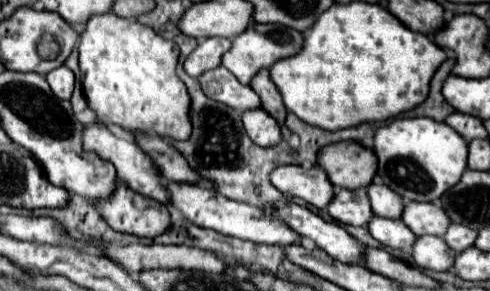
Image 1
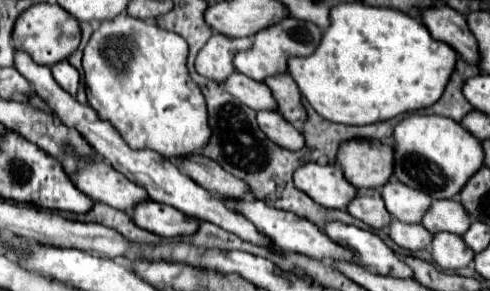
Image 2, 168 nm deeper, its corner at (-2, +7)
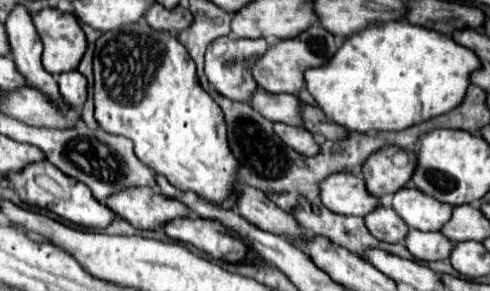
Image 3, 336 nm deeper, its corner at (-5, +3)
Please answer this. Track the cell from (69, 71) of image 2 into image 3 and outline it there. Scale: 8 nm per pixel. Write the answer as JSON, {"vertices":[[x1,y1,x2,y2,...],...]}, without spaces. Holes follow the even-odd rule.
{"vertices":[[77,70,63,72,59,76,59,92,61,92,61,96,67,104,71,104,73,108,81,108,87,100,87,80,85,80,85,76]]}

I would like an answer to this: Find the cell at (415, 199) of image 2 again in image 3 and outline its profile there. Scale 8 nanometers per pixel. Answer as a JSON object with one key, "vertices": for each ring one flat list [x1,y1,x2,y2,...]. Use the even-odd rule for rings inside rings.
{"vertices":[[403,188,393,194,393,210,405,220,409,228,433,232,441,230,449,222,453,206,441,204,431,196,417,192,417,188]]}

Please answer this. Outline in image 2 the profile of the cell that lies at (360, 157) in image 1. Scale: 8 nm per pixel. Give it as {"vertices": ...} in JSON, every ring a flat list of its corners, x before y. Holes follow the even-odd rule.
{"vertices":[[358,138,346,140,340,144,336,162,342,166,346,180,356,188,380,188,382,184,386,184,390,180,392,166,394,166,390,146,382,144,380,140,358,140]]}

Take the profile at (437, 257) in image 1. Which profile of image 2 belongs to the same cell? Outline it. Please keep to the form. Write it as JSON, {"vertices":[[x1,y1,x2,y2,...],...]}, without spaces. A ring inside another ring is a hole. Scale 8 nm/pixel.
{"vertices":[[438,232,432,238,430,254,434,262,444,270,464,268,474,258,474,252,462,242,462,238,450,232]]}

